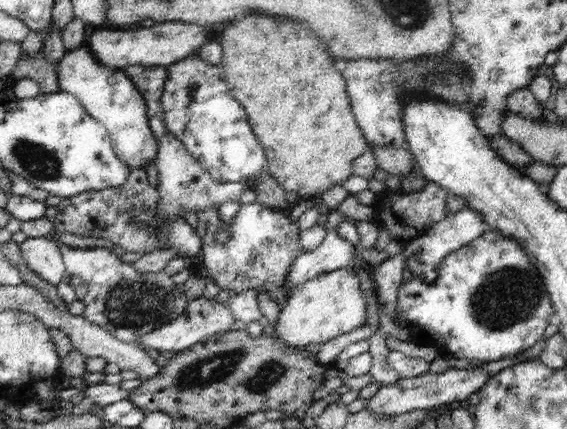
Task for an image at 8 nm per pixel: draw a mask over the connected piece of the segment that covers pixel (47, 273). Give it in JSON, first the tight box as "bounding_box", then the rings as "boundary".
{"bounding_box":[19,237,65,285],"boundary":[[[46,237],[28,238],[19,244],[26,265],[42,279],[58,285],[65,274],[65,263],[58,244]]]}

